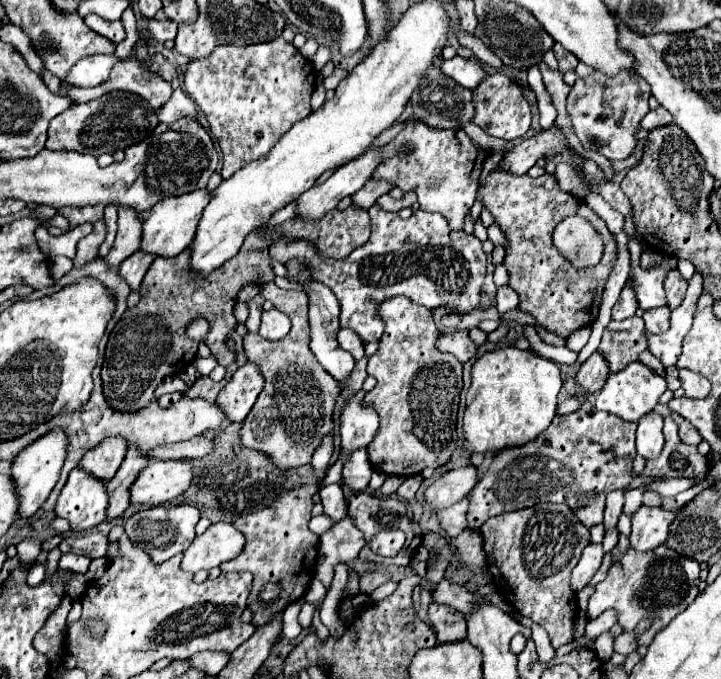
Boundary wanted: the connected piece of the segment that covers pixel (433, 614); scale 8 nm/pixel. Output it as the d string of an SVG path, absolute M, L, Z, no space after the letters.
M431 602L429 604L429 620L435 628L439 644L459 642L467 636L465 616L461 612L457 612L455 608L447 608L443 604Z

